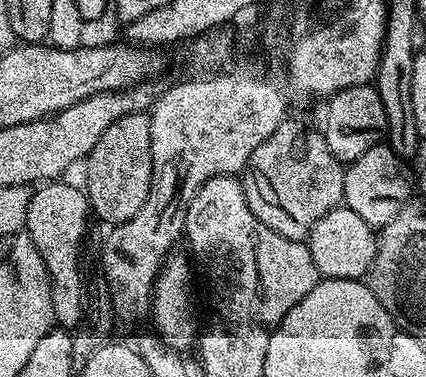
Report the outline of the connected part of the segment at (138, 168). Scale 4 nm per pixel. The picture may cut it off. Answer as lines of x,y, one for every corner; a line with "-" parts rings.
135,112
111,123
101,134
96,146
85,161
88,203
99,219
107,226
124,224
141,210
148,198
152,184
152,135
151,117
148,113

